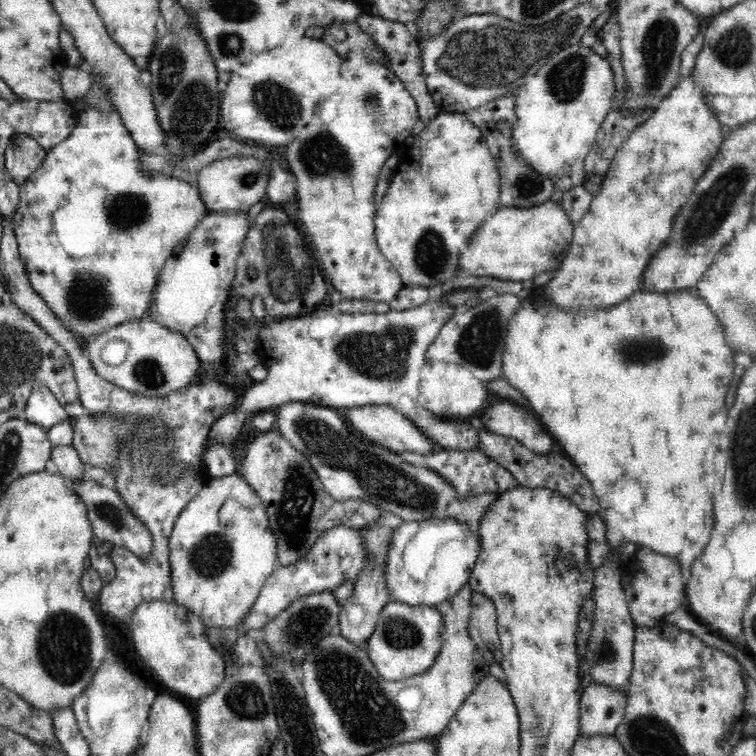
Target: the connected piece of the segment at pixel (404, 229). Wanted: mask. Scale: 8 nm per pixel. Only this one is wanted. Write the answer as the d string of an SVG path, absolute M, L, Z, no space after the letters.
M447 110L439 111L436 114L436 118L430 120L423 131L414 138L408 156L402 158L402 162L400 162L400 166L398 166L398 172L396 172L394 180L390 182L390 186L388 187L384 198L382 198L382 202L377 204L375 216L375 235L378 247L381 250L381 254L400 274L405 287L424 287L429 289L430 287L435 287L439 284L443 285L458 275L461 255L464 248L468 246L468 240L472 238L472 234L474 234L486 220L490 220L490 217L494 216L496 210L501 206L499 203L500 181L498 180L500 176L498 176L498 167L495 158L490 154L490 151L488 144L486 144L486 139L482 136L481 129L476 128L473 125L473 122L471 122L469 118L466 118L462 112L448 112Z

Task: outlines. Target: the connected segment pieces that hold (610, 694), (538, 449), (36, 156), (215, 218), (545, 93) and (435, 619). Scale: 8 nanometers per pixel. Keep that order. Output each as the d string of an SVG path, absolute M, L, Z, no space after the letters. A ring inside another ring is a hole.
M590 683L581 694L579 734L614 737L628 706L626 687Z
M496 396L480 412L479 419L488 431L516 439L533 454L544 456L552 450L553 436L540 419L522 410L520 403L510 404Z
M26 133L14 134L5 150L5 165L14 182L20 186L34 174L45 159L47 150Z
M208 212L206 216L194 227L190 234L181 240L181 243L174 248L172 256L166 260L164 268L158 276L158 284L152 291L150 308L148 308L147 318L165 326L172 332L183 334L191 346L194 347L198 355L200 364L206 368L216 368L220 366L224 357L224 320L226 306L229 304L230 292L232 284L235 280L235 271L237 266L238 256L242 252L242 244L244 244L246 235L253 220L249 220L246 212ZM214 304L222 304L222 314L220 314L220 328L202 328L208 316L208 310Z
M574 44L557 52L540 68L534 68L534 72L528 70L523 77L514 101L516 122L512 126L512 143L516 155L543 178L550 178L562 192L583 185L587 175L584 162L602 122L613 107L616 93L609 60L598 55L592 48Z
M390 601L380 611L378 624L366 642L366 651L372 664L381 676L389 681L401 681L420 674L431 664L441 651L443 640L442 615L435 606L409 605Z

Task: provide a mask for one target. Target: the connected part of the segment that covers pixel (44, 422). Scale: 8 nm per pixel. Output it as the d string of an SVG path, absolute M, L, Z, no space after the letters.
M35 385L24 406L22 416L41 426L44 432L48 432L51 426L70 418L64 411L64 405L58 402L46 385Z

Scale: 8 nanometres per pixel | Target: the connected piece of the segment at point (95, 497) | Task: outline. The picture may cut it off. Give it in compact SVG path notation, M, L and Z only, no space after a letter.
M84 478L80 482L69 483L74 492L78 493L91 523L93 533L96 537L111 542L117 548L127 548L142 560L148 560L154 548L152 533L137 517L130 511L130 507L124 503L124 499L116 489L108 488L102 483L98 484L93 480Z

